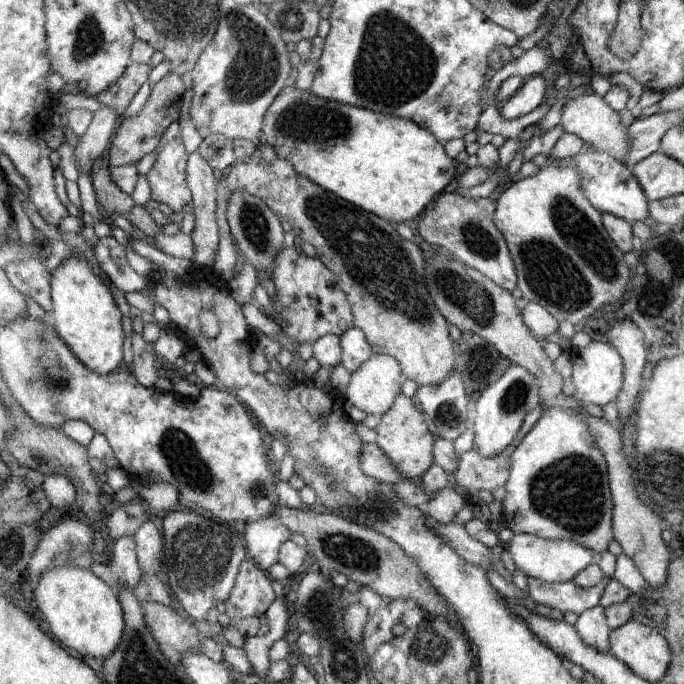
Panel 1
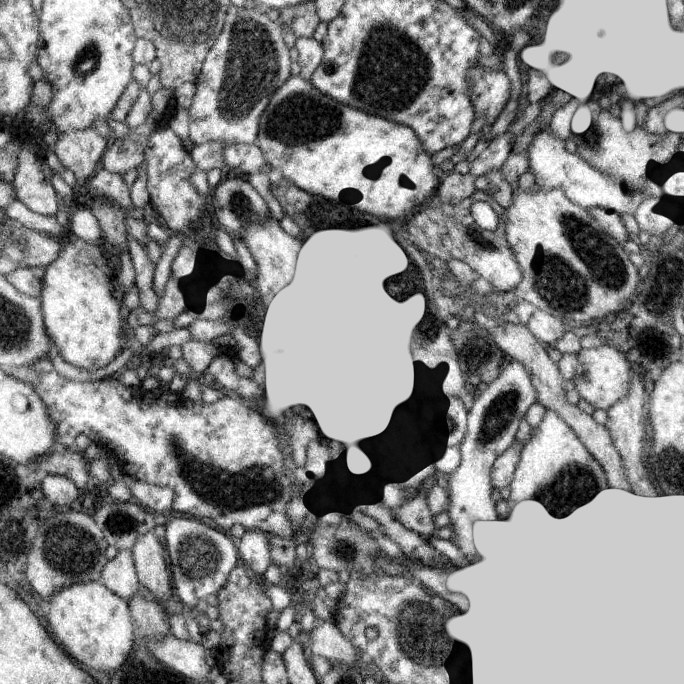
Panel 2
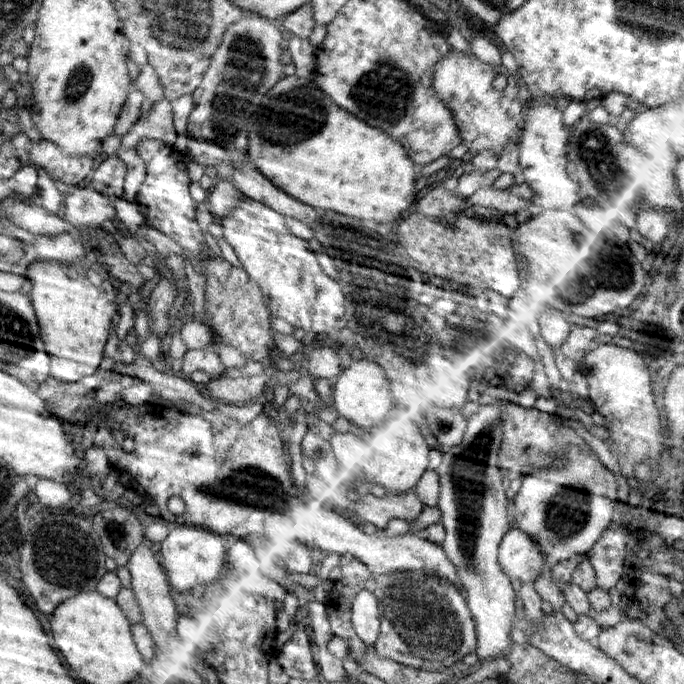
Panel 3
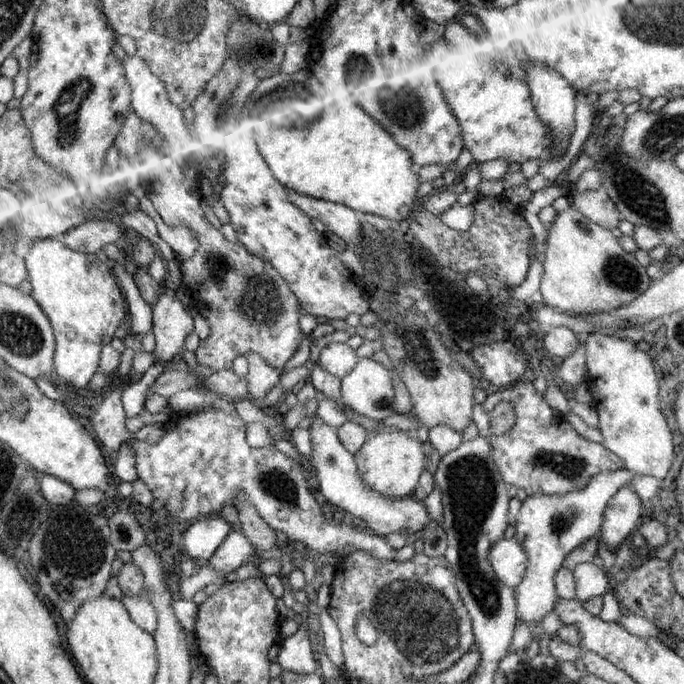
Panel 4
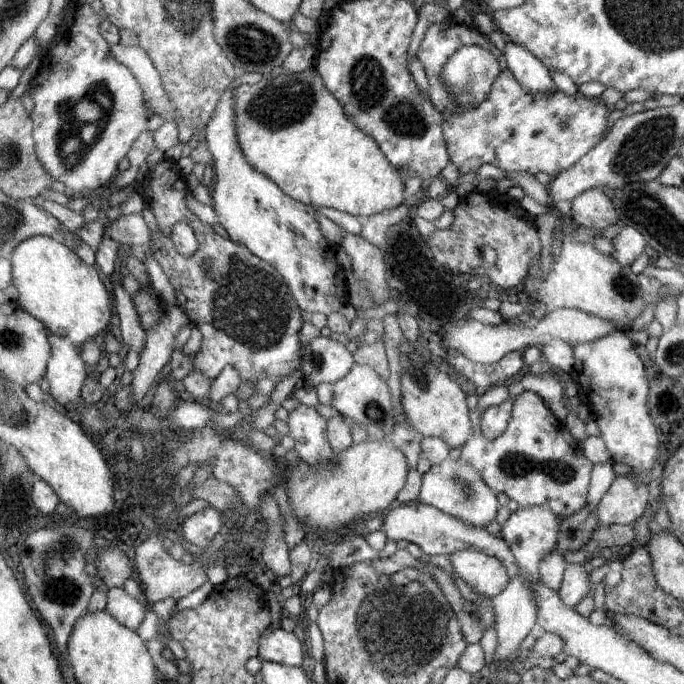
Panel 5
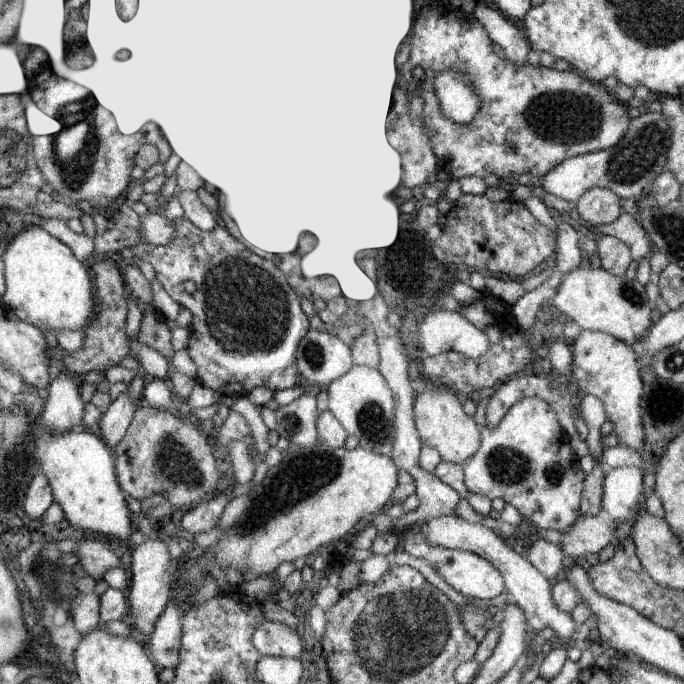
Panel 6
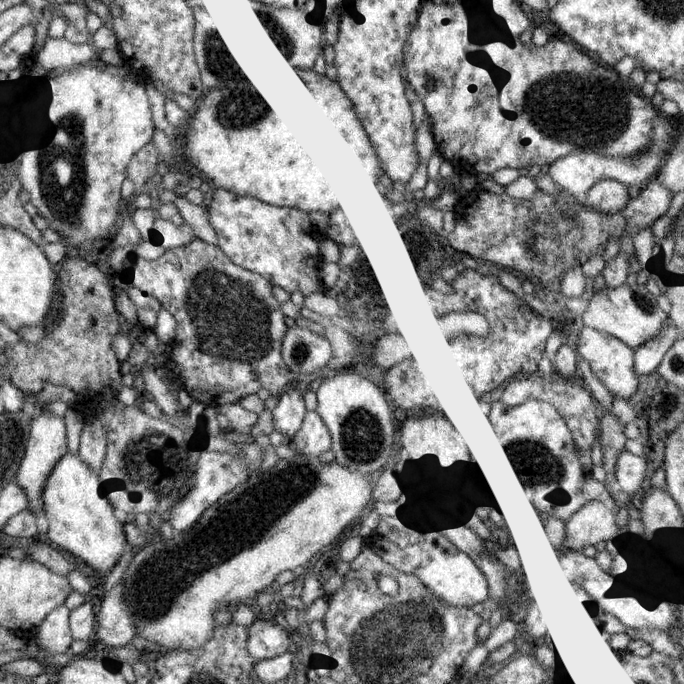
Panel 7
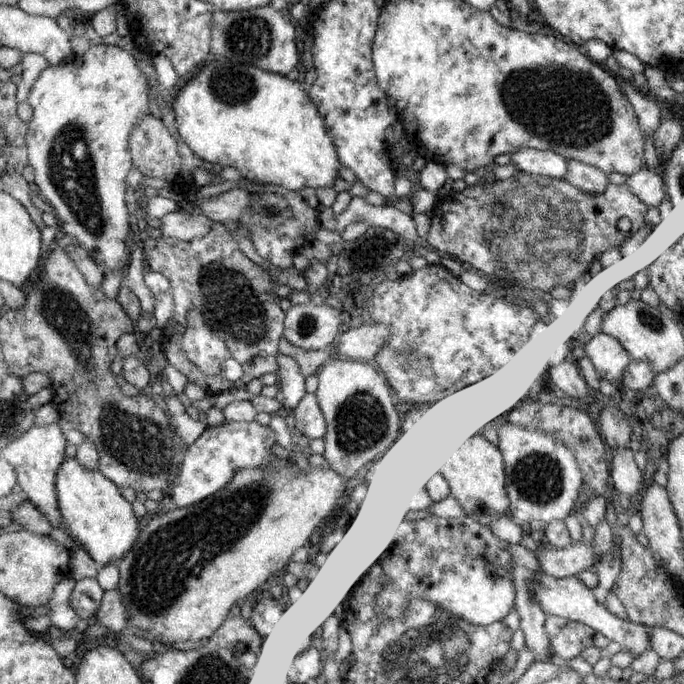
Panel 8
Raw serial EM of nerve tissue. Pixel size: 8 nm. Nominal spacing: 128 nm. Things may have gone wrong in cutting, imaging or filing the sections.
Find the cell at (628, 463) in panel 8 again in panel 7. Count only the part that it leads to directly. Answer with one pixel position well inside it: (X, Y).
(631, 474)

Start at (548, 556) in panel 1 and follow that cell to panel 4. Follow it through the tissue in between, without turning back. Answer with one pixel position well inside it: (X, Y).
(509, 561)

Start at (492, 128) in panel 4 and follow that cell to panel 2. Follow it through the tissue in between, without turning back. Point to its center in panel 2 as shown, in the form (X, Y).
(493, 90)

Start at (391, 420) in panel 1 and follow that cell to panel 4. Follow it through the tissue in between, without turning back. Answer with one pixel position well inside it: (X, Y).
(390, 464)

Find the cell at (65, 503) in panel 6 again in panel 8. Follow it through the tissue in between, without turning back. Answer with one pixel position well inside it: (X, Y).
(102, 520)

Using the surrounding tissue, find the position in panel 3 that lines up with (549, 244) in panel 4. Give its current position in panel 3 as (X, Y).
(538, 251)

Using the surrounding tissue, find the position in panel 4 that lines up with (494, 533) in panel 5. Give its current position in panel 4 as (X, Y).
(501, 531)

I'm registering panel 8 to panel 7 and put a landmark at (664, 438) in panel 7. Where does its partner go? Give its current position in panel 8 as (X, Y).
(667, 450)

